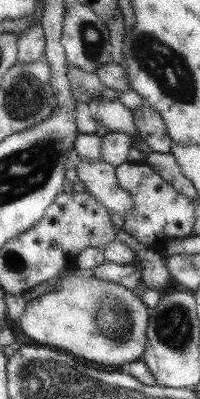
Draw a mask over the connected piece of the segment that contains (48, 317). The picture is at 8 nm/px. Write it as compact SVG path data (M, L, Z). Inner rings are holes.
M63 270L52 289L26 303L19 318L21 331L41 343L61 351L71 351L102 367L119 368L141 359L148 345L145 329L150 315L145 303L133 291L117 282L82 277Z

